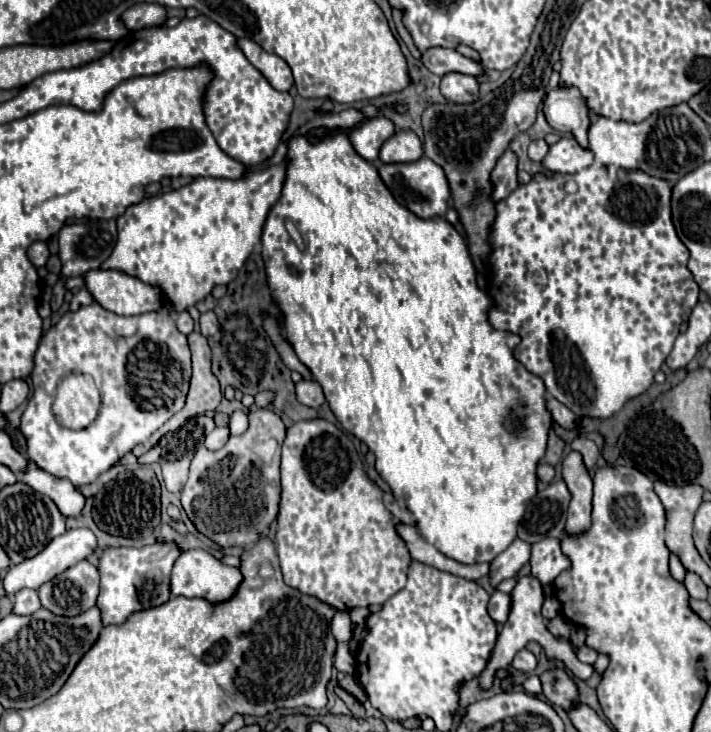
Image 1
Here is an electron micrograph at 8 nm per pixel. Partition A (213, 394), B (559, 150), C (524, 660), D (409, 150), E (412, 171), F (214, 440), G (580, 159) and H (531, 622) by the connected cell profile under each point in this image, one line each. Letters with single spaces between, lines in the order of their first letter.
A
B G
C
D
E
F
H

